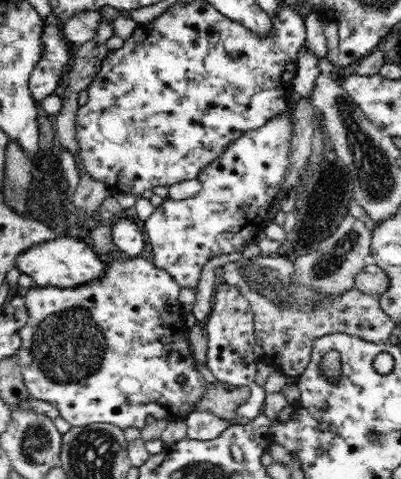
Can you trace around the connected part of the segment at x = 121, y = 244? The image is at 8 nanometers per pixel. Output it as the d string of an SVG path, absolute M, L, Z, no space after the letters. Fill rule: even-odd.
M122 215L115 217L111 223L112 239L121 255L127 257L141 257L144 250L144 235L140 228Z

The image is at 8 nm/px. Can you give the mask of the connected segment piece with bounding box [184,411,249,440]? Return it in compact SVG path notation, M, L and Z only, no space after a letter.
M192 411L185 419L187 424L187 436L194 440L212 440L229 426L235 424L247 424L246 416L224 420L208 411Z

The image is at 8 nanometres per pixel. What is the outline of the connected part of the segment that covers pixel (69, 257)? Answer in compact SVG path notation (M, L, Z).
M64 236L56 238L55 241L44 242L20 254L15 267L20 270L21 274L28 274L36 282L36 287L61 289L73 289L86 285L90 281L103 280L103 274L107 272L105 258L94 252L90 245Z

